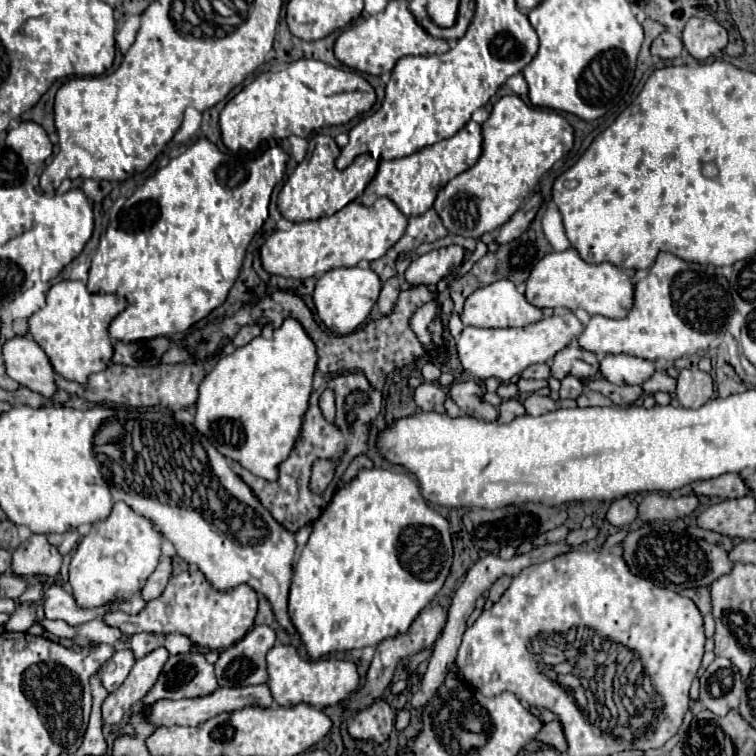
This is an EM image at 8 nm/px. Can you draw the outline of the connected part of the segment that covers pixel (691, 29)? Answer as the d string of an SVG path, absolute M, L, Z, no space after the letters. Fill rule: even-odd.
M690 18L682 30L682 44L696 60L706 60L724 50L728 32L714 18Z

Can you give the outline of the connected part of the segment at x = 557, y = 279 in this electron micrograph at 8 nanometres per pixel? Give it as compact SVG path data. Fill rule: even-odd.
M574 248L564 252L546 254L530 272L526 280L526 300L536 308L584 308L588 314L600 314L606 318L622 318L630 312L634 304L634 282L630 272L616 268L608 262L588 264L584 262Z

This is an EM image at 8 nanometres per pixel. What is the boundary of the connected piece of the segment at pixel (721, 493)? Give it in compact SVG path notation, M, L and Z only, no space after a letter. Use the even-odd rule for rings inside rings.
M722 474L712 480L702 480L692 484L694 494L714 496L714 498L742 498L748 494L746 482L738 474Z

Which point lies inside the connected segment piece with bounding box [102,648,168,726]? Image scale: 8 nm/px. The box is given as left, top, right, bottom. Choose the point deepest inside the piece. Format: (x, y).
(141, 679)

